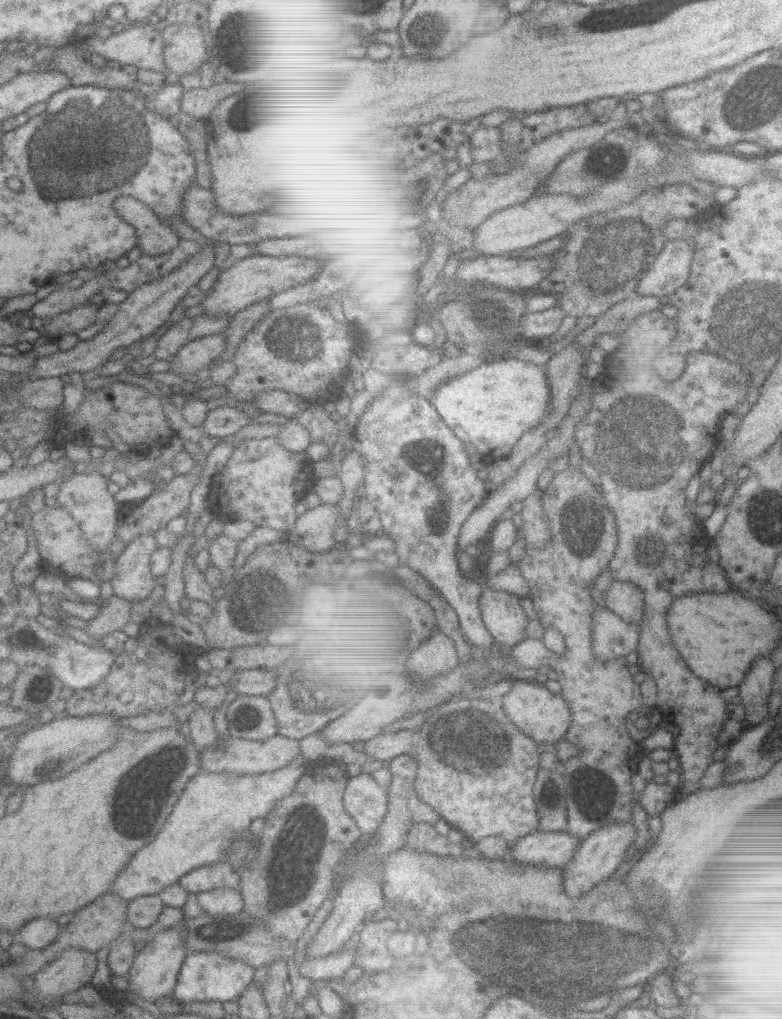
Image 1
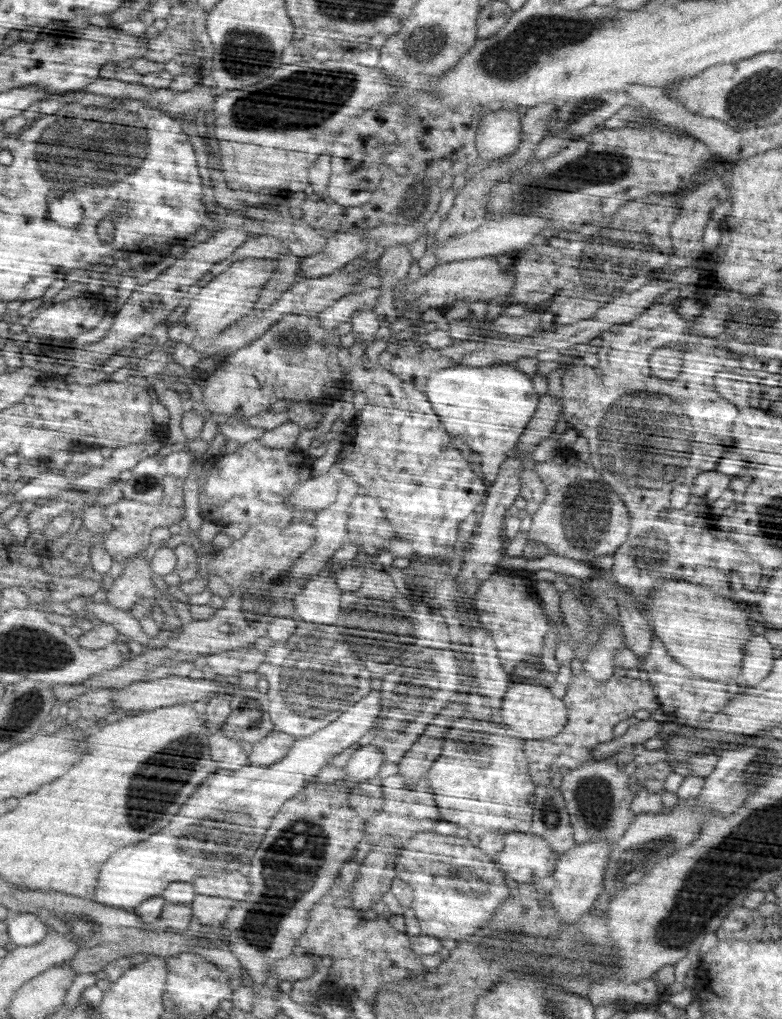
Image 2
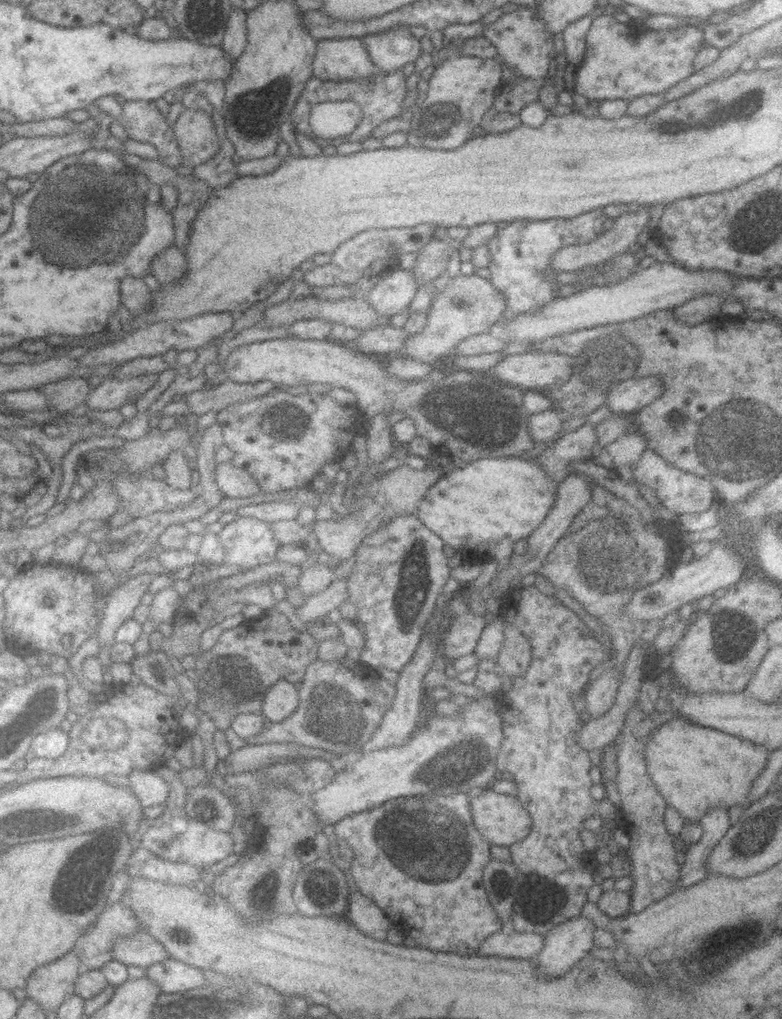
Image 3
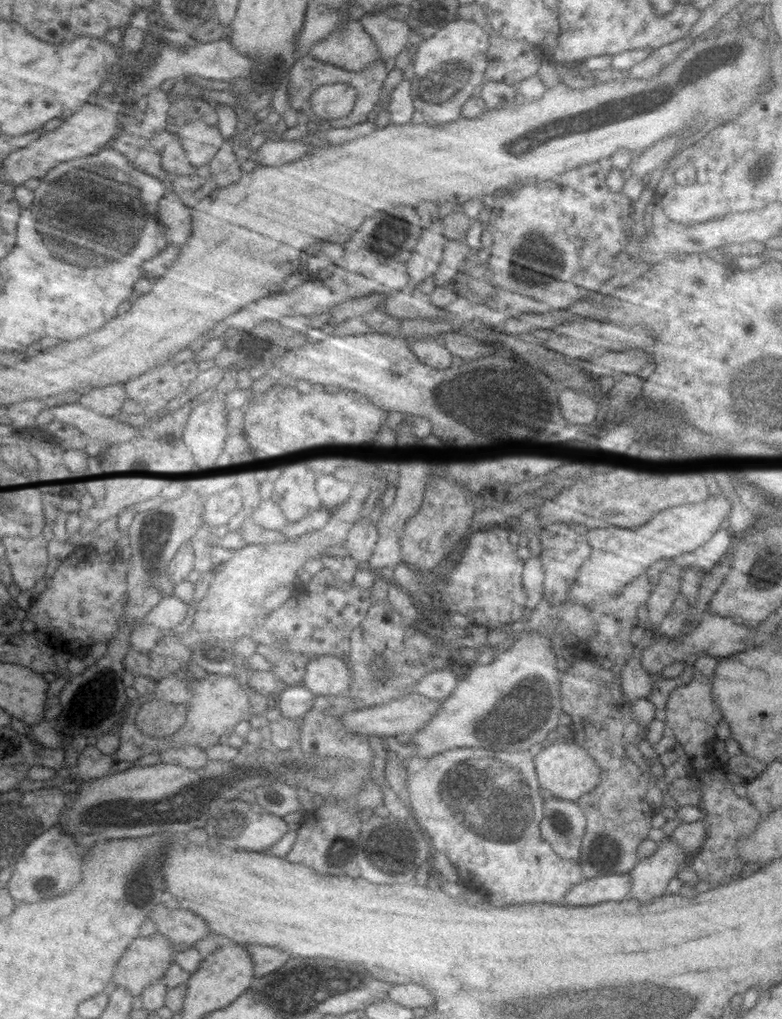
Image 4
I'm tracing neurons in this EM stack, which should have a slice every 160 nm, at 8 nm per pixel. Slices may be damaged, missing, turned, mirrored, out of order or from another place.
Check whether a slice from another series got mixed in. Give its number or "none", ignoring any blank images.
none

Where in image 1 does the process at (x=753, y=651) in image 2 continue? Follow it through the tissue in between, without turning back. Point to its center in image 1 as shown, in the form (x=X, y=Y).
(x=754, y=690)

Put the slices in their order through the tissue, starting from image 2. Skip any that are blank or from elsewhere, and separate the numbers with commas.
2, 1, 3, 4

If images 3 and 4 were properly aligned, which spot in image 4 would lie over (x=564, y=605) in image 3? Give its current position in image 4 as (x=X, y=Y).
(x=604, y=538)

